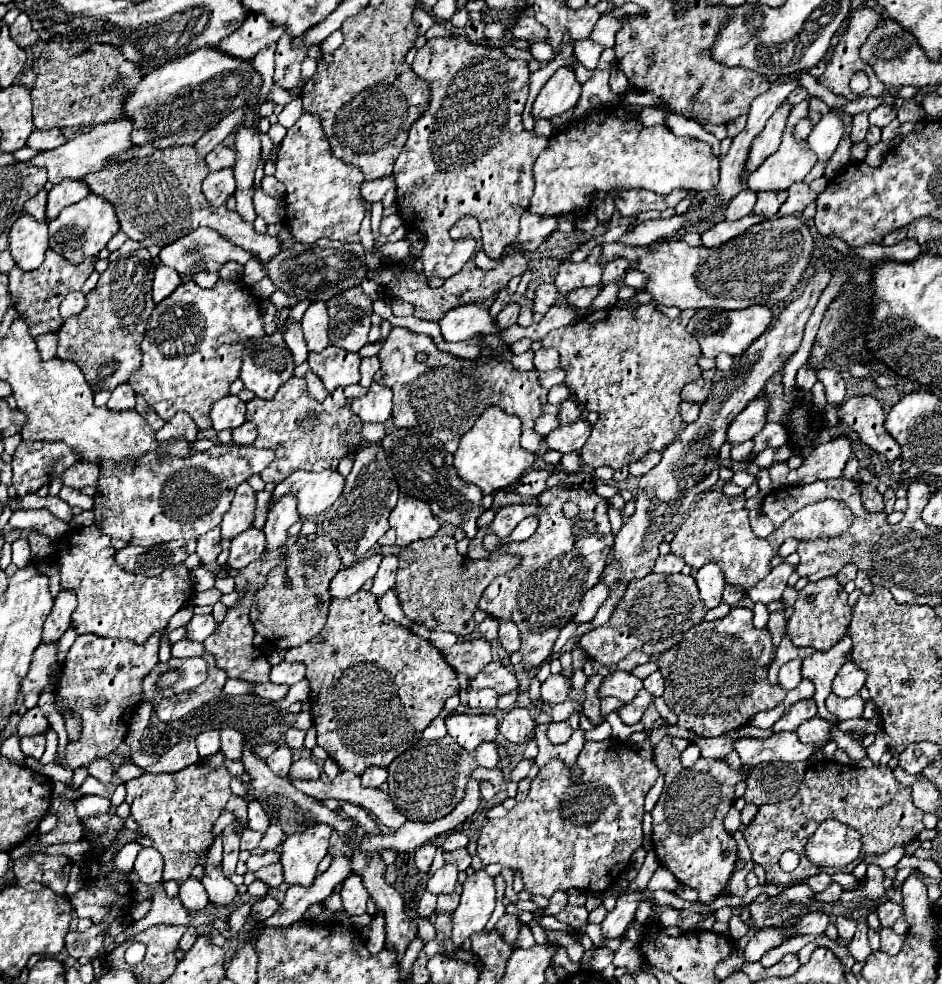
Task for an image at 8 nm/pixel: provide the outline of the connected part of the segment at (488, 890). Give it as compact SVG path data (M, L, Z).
M485 871L469 875L467 881L463 883L461 903L453 911L451 941L455 943L455 947L461 947L465 939L485 929L493 909L495 909L493 877L487 875Z

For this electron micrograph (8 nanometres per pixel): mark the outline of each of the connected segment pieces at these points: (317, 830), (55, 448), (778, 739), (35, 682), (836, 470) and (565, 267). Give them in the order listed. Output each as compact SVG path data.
M309 823L305 831L289 835L281 845L281 865L287 885L311 885L319 861L327 855L331 827L327 823Z
M23 441L13 455L13 485L23 497L35 493L45 483L59 479L77 457L65 443Z
M775 733L769 739L745 737L735 741L735 751L741 757L743 765L757 765L763 761L809 761L817 747L801 745L797 733Z
M39 643L37 651L33 651L33 663L29 673L21 681L21 695L27 693L41 693L47 685L57 689L61 681L61 667L57 667L57 643Z
M837 437L829 443L817 445L813 453L803 461L799 469L789 471L789 485L813 483L817 479L835 479L841 477L845 463L855 455L853 441L849 437Z
M602 244L596 245L585 260L587 263L575 263L571 259L561 261L559 273L555 277L555 285L561 291L561 295L567 295L571 289L589 287L589 285L596 285L600 289L603 288L601 277L604 266L598 261L601 250Z

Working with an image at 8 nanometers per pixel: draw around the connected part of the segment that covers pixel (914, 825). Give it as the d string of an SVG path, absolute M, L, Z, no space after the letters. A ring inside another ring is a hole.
M835 761L813 763L809 765L795 797L779 805L761 805L753 821L743 831L753 861L759 863L767 873L767 883L787 887L821 873L821 867L807 863L805 843L821 821L833 817L865 837L863 855L851 863L851 867L855 867L867 855L883 855L893 847L907 847L925 829L921 821L923 811L911 801L911 787L899 783L889 765L873 765L863 769L857 765L839 765ZM787 849L797 851L801 857L799 867L791 873L785 873L779 867L779 857Z

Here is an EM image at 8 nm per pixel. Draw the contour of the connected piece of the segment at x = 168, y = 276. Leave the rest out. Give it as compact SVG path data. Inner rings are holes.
M159 267L153 279L153 303L159 303L165 297L169 297L179 285L181 285L181 277L177 271L171 271L169 267Z

